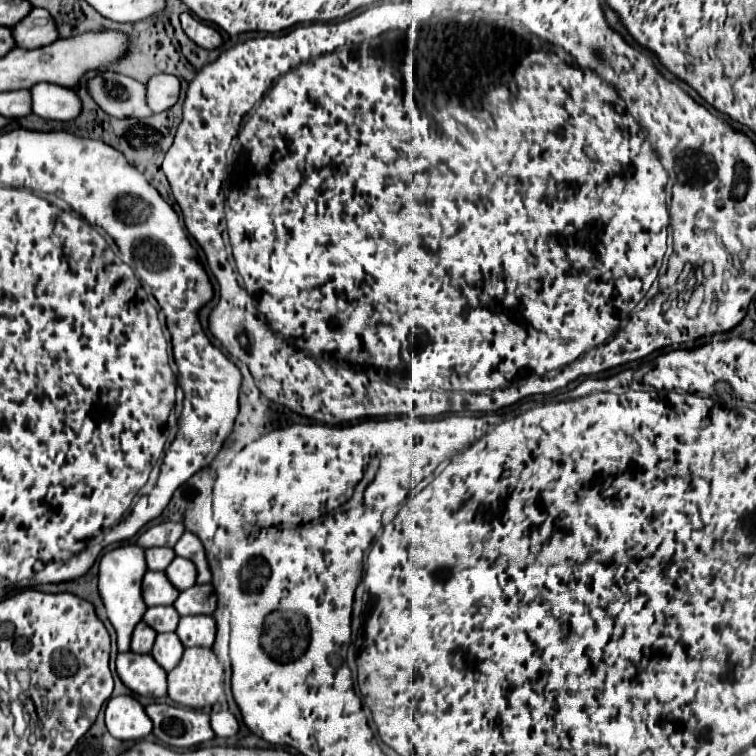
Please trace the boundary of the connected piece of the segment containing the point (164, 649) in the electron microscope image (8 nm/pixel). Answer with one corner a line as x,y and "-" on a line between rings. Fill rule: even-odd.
158,634
156,636
152,656
166,672
170,672
180,662
182,652
184,652
184,646
176,634

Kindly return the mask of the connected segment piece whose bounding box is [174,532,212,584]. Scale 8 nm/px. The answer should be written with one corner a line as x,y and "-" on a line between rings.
184,532
184,536
174,546
174,552
176,552
176,556
188,558
188,560
192,560
196,564
198,584
206,584
206,582
212,580
212,572
208,568
208,560
206,560
206,554
204,554
204,546
202,546
202,542
200,542
200,538
196,534

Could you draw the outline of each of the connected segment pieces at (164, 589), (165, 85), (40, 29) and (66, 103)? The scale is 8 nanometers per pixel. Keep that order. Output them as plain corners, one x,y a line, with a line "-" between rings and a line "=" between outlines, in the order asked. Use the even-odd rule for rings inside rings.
148,570
144,574
142,594
144,594
144,602
148,606
160,606
160,604
172,604
180,592
166,580
164,572
=
172,74
152,76
148,82
148,106
152,112
170,110
180,96
180,80
=
34,8
22,22
18,22
14,28
14,40
20,48
40,48
48,46
58,40
58,30
54,28
54,18
44,8
-
42,18
46,24
36,24
36,20
=
54,84
32,86
32,112
46,120
74,120
82,110
82,102
72,88

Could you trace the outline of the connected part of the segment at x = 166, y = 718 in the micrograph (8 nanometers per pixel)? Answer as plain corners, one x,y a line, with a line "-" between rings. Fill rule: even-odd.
150,704
146,714
154,722
154,736
174,748
192,748
214,738
210,716
192,708

